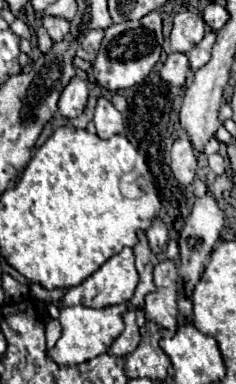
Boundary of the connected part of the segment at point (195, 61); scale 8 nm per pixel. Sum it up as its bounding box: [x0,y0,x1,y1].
[188,30,216,70]

